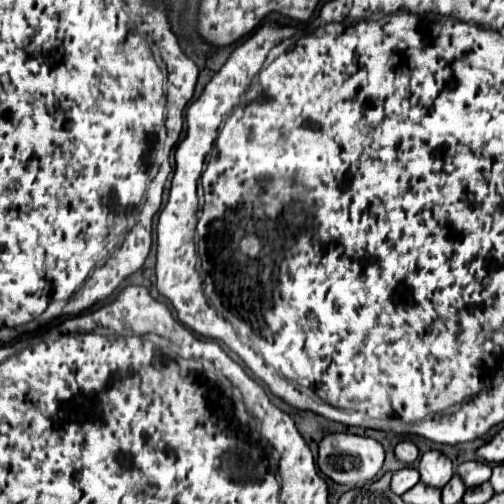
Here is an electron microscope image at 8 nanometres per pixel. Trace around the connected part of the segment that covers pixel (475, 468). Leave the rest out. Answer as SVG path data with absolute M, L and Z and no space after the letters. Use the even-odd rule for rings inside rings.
M465 462L457 468L459 478L463 478L463 484L467 488L471 486L481 486L483 482L487 482L491 478L491 466L485 462Z

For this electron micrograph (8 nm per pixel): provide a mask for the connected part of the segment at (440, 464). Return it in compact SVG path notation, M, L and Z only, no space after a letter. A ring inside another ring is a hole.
M431 450L431 452L425 452L421 456L419 474L421 474L423 484L433 486L433 488L443 488L453 476L453 464L441 452Z

